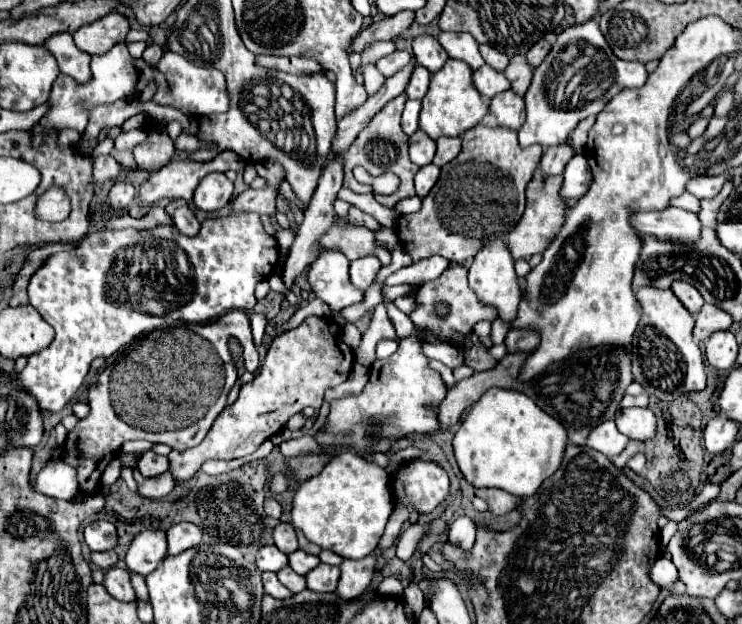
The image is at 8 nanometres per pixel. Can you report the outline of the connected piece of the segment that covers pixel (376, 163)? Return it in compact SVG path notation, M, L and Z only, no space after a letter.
M398 95L396 99L392 99L390 103L386 103L386 107L382 111L378 111L374 115L374 119L358 133L358 137L354 139L352 147L344 153L342 157L342 169L344 169L344 185L348 185L348 189L356 191L356 193L374 193L374 189L370 185L360 185L354 175L352 175L352 167L354 165L362 165L370 175L382 175L384 171L392 171L400 177L400 187L392 193L392 195L376 195L376 201L384 207L394 207L398 201L416 195L414 193L414 175L420 167L416 167L410 157L408 157L408 135L404 135L402 127L400 127L400 115L406 103L406 95Z

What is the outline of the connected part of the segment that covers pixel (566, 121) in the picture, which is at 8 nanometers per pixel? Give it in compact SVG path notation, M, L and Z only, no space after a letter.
M598 17L592 19L592 23L584 23L584 27L574 25L564 29L552 45L548 59L544 59L544 63L534 69L532 85L524 97L526 123L518 131L518 141L522 147L538 143L548 149L566 141L578 121L592 113L600 113L618 91L646 83L648 73L644 65L640 61L618 59L604 41L596 21Z

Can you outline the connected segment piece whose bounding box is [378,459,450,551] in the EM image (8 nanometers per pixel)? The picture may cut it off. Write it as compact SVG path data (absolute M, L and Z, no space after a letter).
M414 459L414 461L408 461L408 463L402 463L400 471L394 473L390 477L390 487L394 491L394 497L396 497L396 507L394 507L394 513L386 525L386 531L384 531L384 537L380 539L380 549L388 549L400 535L400 527L402 523L408 519L408 509L406 505L408 503L414 503L418 513L432 513L434 507L446 499L448 495L448 487L450 487L450 481L448 481L448 473L444 469L440 469L436 463L432 461L424 461L424 459Z

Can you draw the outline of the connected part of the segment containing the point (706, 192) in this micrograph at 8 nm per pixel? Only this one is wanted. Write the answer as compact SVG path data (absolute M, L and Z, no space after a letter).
M716 175L716 177L694 177L686 183L686 191L692 193L698 199L710 199L716 197L724 185L726 177L724 175Z

